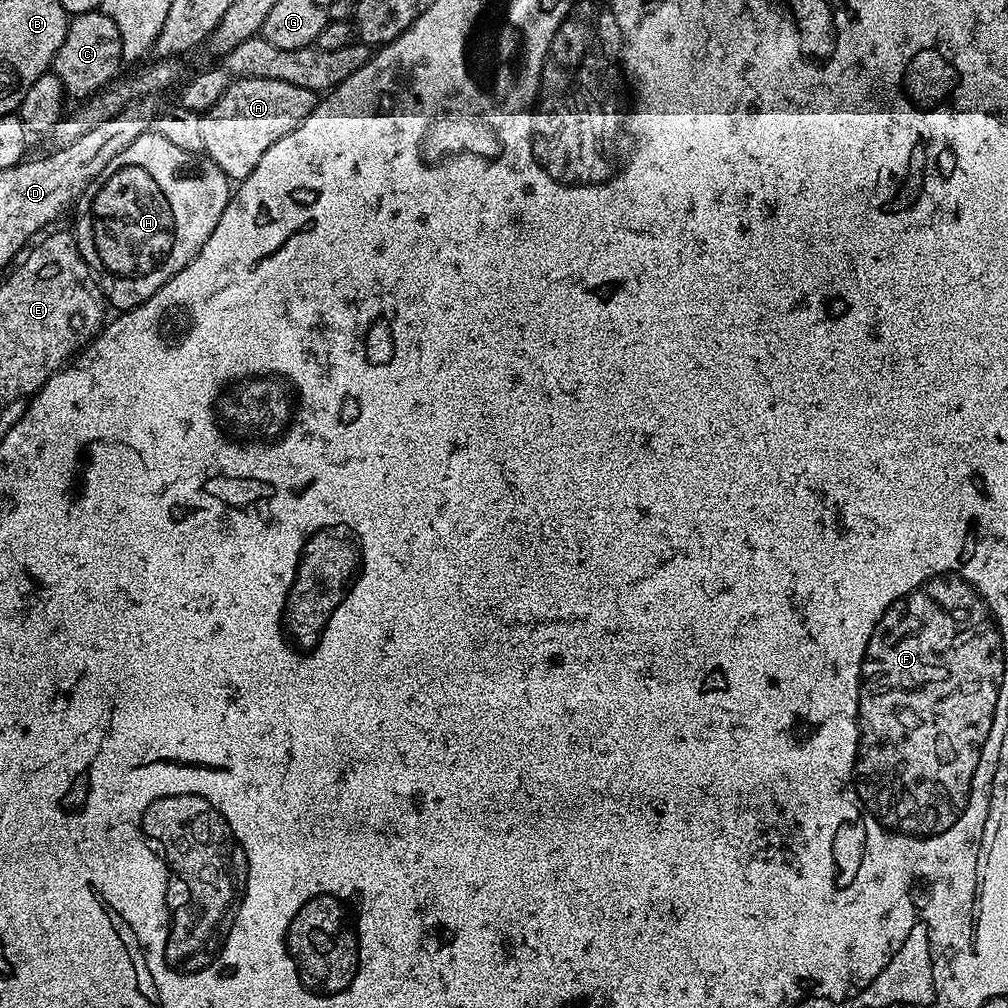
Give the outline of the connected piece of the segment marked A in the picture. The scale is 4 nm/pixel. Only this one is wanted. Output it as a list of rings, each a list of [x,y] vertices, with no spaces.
[[[249,76],[233,79],[228,85],[226,94],[222,94],[222,98],[218,98],[218,102],[214,102],[214,106],[210,106],[201,115],[203,155],[213,160],[226,173],[229,181],[244,180],[252,173],[254,166],[258,166],[262,154],[266,154],[266,150],[270,150],[270,146],[274,146],[278,138],[290,134],[290,130],[298,127],[316,109],[317,103],[317,93],[302,86],[290,86],[290,82]]]

